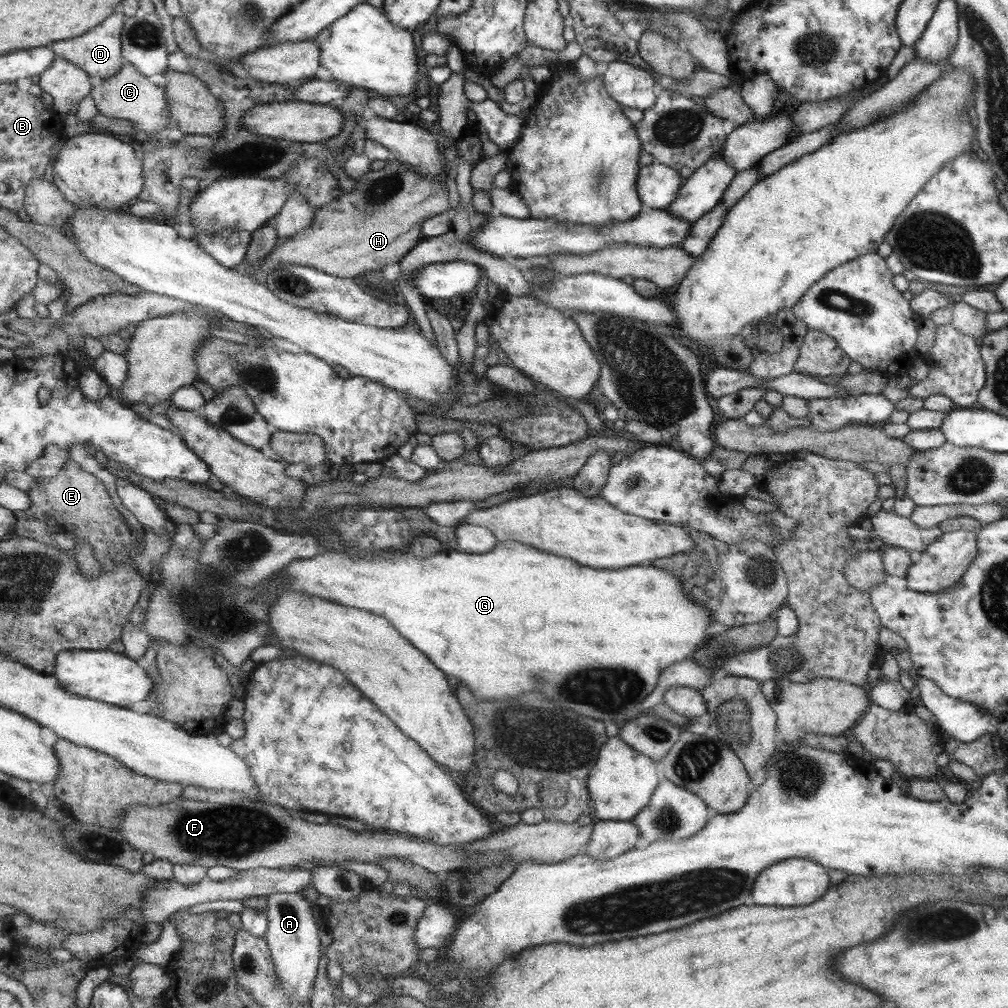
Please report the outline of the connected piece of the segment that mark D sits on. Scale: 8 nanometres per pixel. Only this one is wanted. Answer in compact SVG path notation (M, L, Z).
M118 9L105 22L97 28L90 30L87 34L71 39L61 39L51 45L57 58L69 59L72 63L80 66L91 78L105 80L115 76L125 63L122 55L122 32L128 16Z

